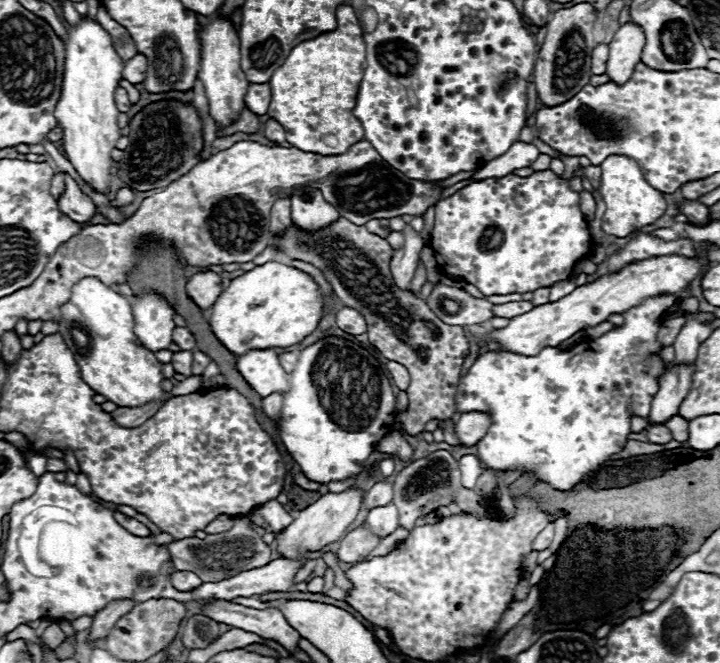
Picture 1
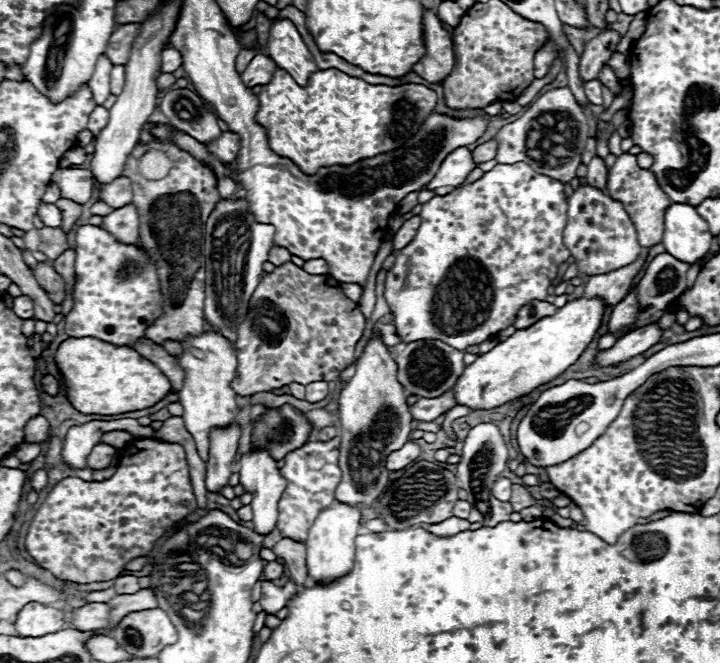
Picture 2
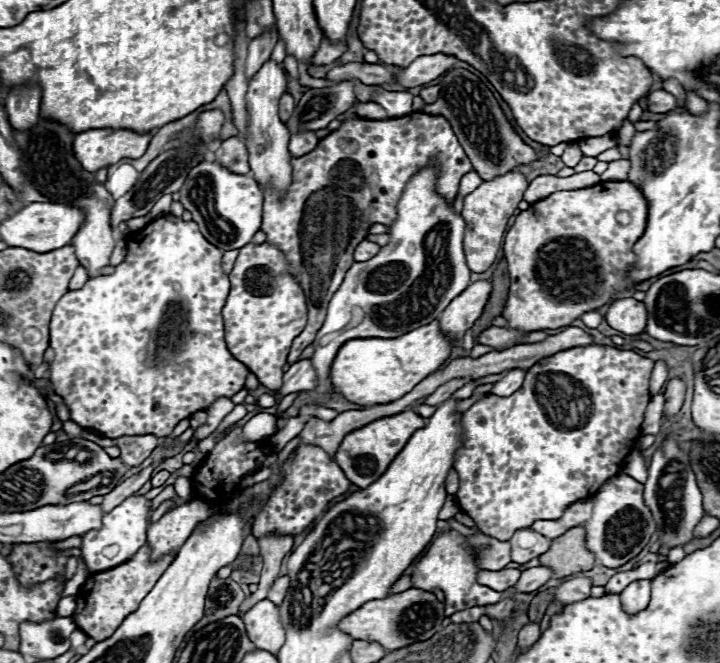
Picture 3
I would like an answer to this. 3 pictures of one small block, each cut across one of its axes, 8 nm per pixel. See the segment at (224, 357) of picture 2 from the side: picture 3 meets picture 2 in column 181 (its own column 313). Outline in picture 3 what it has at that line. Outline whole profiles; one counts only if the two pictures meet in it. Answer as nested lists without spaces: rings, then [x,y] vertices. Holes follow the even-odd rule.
[[[422,168],[412,176],[398,202],[398,218],[390,226],[390,244],[382,246],[374,258],[366,262],[354,262],[352,268],[346,272],[342,286],[332,296],[326,322],[318,330],[314,340],[316,352],[310,358],[318,374],[318,386],[306,392],[310,396],[310,404],[320,406],[320,398],[332,396],[328,370],[342,344],[354,338],[398,338],[410,330],[416,330],[418,326],[426,326],[432,320],[436,320],[442,314],[442,310],[470,284],[470,268],[464,262],[462,250],[466,222],[462,216],[454,214],[452,204],[446,204],[446,200],[434,192],[436,174],[438,170],[434,168]]]

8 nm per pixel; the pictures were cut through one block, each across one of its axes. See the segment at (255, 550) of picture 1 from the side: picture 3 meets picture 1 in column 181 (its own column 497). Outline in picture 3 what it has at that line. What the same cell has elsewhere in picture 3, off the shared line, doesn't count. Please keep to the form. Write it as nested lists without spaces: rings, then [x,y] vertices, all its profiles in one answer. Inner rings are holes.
[[[466,536],[468,544],[476,550],[480,550],[480,560],[476,560],[478,566],[484,570],[502,570],[510,560],[510,542],[500,542],[490,536]]]

